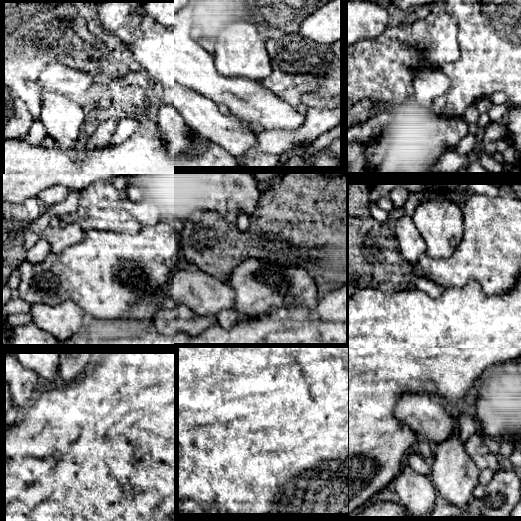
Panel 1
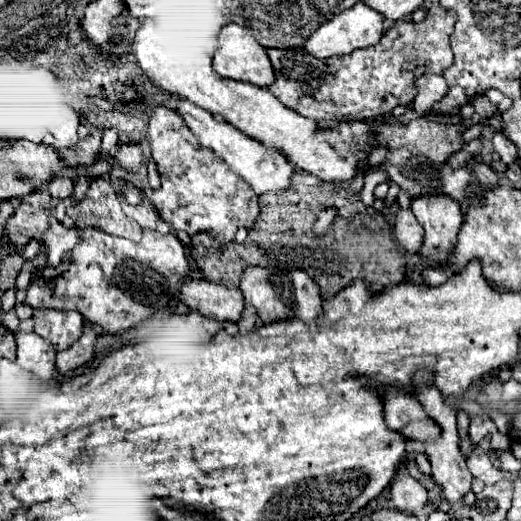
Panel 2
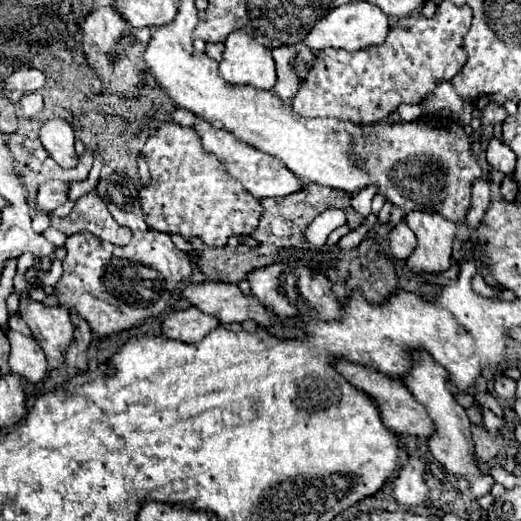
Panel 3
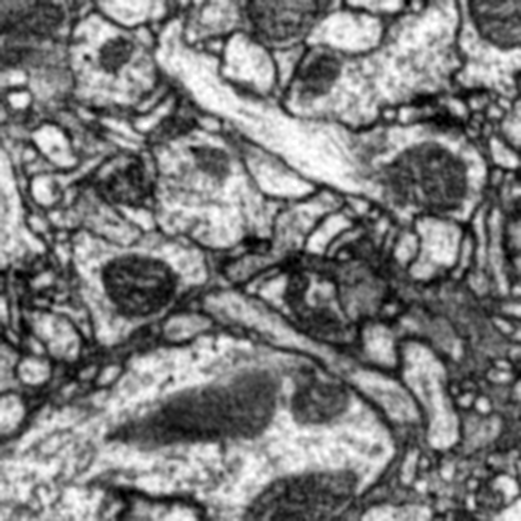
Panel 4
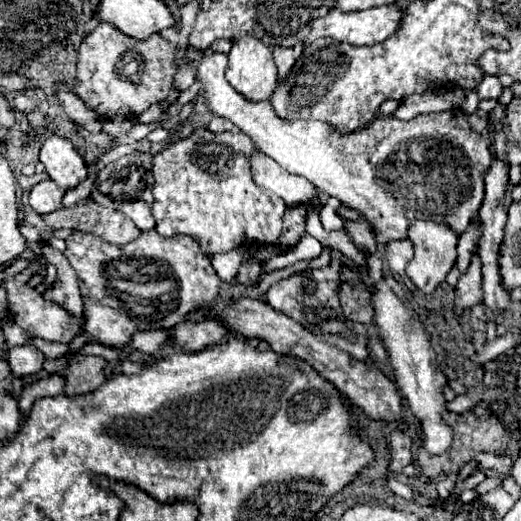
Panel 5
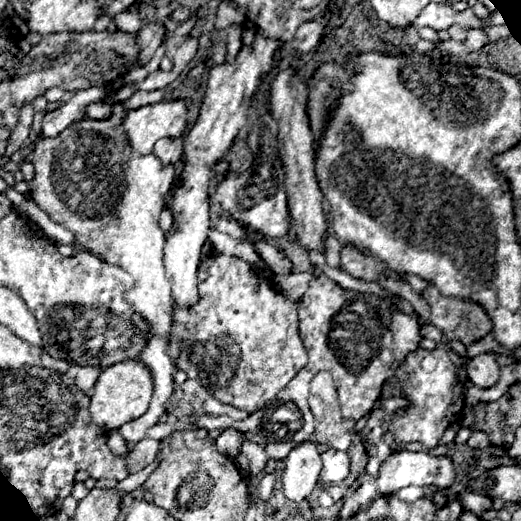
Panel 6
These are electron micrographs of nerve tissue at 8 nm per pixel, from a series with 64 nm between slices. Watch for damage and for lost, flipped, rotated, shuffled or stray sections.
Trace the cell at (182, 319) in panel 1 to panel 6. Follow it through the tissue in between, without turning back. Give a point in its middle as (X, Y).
(360, 264)

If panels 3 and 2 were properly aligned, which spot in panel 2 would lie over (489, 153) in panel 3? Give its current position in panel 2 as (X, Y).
(493, 146)

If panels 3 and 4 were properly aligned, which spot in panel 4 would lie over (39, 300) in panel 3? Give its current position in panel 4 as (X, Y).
(44, 309)

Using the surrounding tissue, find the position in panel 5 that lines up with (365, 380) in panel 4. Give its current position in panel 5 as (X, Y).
(358, 382)

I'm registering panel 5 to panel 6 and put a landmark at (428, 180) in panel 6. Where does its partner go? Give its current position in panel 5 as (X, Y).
(219, 443)

